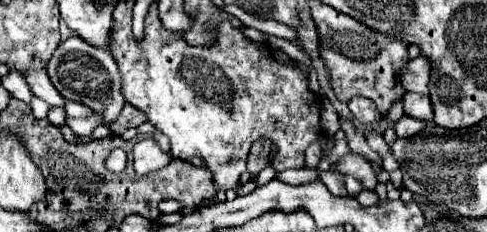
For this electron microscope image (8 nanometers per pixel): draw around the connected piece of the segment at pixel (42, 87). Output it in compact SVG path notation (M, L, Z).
M38 69L36 73L34 71L22 71L24 79L28 81L32 93L40 99L44 99L48 105L56 105L56 107L62 107L64 105L64 97L52 87L50 79L48 79L48 73L46 69Z

